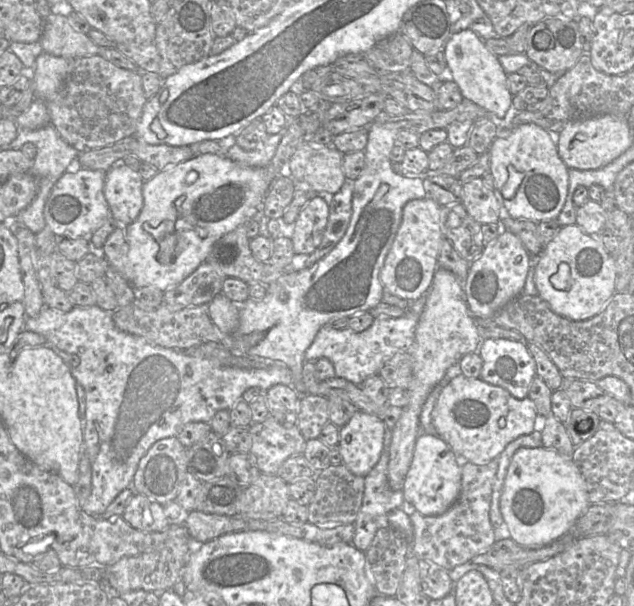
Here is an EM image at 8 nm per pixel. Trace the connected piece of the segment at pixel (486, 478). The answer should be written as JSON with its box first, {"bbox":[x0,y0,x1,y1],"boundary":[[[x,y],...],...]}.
{"bbox":[409,457,498,570],"boundary":[[[498,457],[483,465],[466,460],[462,462],[461,491],[456,502],[440,515],[427,516],[416,510],[409,516],[413,525],[411,554],[418,560],[431,561],[446,570],[470,562],[474,556],[484,553],[495,542],[489,510]]]}

